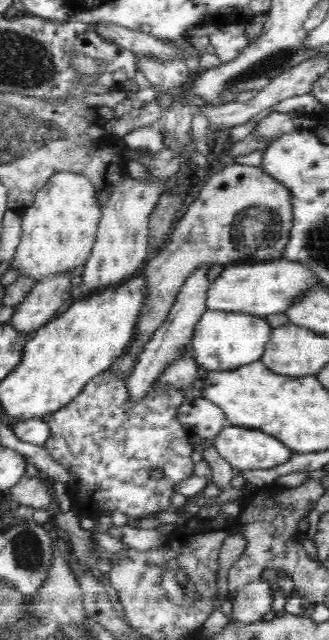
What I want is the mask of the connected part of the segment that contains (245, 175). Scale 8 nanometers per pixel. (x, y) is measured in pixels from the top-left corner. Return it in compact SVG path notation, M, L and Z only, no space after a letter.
M235 163L212 174L209 181L200 183L188 202L186 213L175 222L167 244L151 255L143 267L149 283L149 299L146 311L139 317L139 335L129 351L117 358L108 371L115 370L125 376L133 372L139 353L165 323L179 289L197 267L207 263L226 266L275 260L281 257L289 241L293 223L292 194L285 184L269 176L261 167Z

